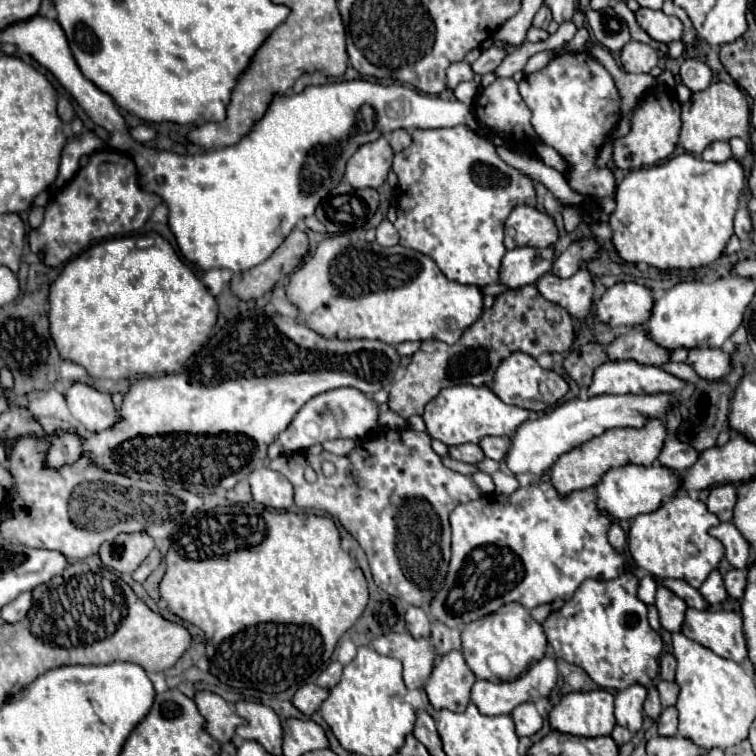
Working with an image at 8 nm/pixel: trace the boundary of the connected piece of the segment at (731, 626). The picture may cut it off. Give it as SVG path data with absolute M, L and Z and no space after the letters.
M687 609L687 617L681 633L709 647L719 657L731 659L739 665L747 661L743 619L733 611Z

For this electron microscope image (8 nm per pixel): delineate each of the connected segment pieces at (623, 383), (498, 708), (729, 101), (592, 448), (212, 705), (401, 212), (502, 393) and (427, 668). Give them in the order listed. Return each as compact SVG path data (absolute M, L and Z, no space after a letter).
M605 361L595 369L589 395L621 395L621 393L653 393L685 389L685 381L667 373L655 365L643 365L637 361Z
M545 657L545 659L537 661L517 681L511 681L511 683L491 683L491 681L481 681L481 679L475 681L475 685L471 689L471 701L477 705L481 715L509 715L521 703L527 703L527 701L535 703L535 701L547 697L557 683L557 675L559 675L559 671L557 671L555 659Z
M711 83L705 91L693 93L691 101L687 105L683 105L683 127L681 127L681 135L679 141L685 147L687 153L693 155L701 155L703 149L707 145L711 145L713 141L729 141L733 137L741 137L747 139L749 137L749 105L747 99L743 97L741 89L737 85L729 85L729 83Z
M651 419L641 429L609 429L603 435L593 437L585 445L561 455L555 461L555 465L549 469L551 485L555 487L555 491L559 495L565 497L573 491L583 491L583 489L595 487L597 481L601 481L601 477L613 467L621 467L621 465L629 465L629 463L653 465L661 453L665 437L667 437L667 431L665 431L665 425L661 419Z
M197 691L193 701L195 701L199 713L205 717L203 729L219 743L231 741L235 727L241 725L241 717L235 715L231 705L223 697L219 697L211 691Z
M465 125L413 129L411 133L413 145L393 157L393 171L399 177L399 207L395 221L395 229L401 237L399 243L431 257L449 281L475 287L497 283L501 257L507 251L503 245L503 223L513 207L535 205L535 187L531 179L505 165L495 153L495 145Z
M513 353L513 357L509 357L509 361L503 361L501 369L497 369L491 389L497 393L501 401L509 405L517 405L527 411L543 413L549 407L553 407L569 391L569 383L559 373L551 369L541 369L539 363L527 353Z
M389 633L377 637L373 649L381 655L395 657L403 663L403 681L407 689L423 687L423 681L433 671L435 655L429 647L429 639L413 639L409 633Z

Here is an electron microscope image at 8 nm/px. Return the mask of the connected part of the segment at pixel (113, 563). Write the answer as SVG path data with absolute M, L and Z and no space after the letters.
M129 533L117 537L113 543L103 543L99 557L103 565L119 573L133 573L147 559L153 547L155 541L147 533Z

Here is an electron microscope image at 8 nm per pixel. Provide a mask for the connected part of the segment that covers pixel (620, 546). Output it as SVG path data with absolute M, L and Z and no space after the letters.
M617 523L611 525L611 529L609 529L609 543L611 543L617 551L623 551L623 549L625 549L627 537L625 537L625 531L621 529L621 525L617 525Z

